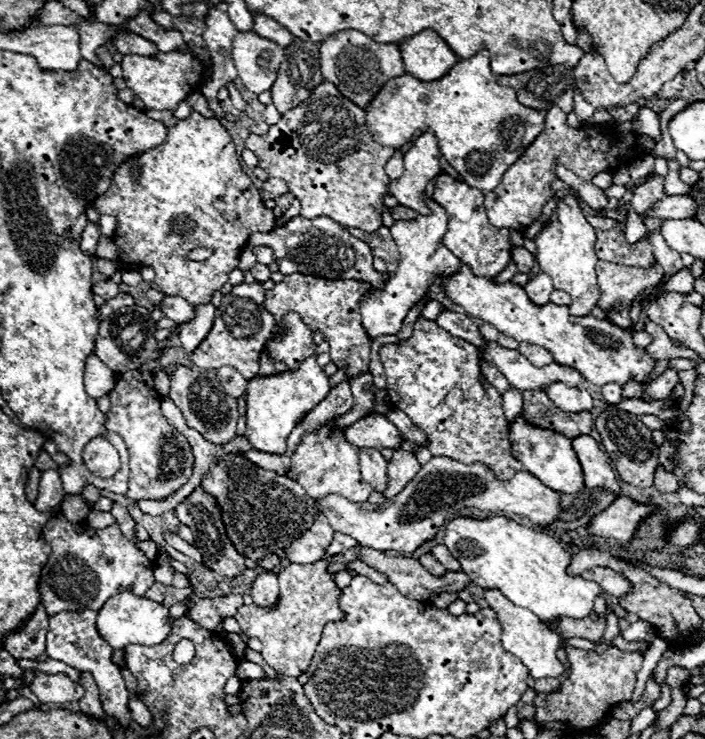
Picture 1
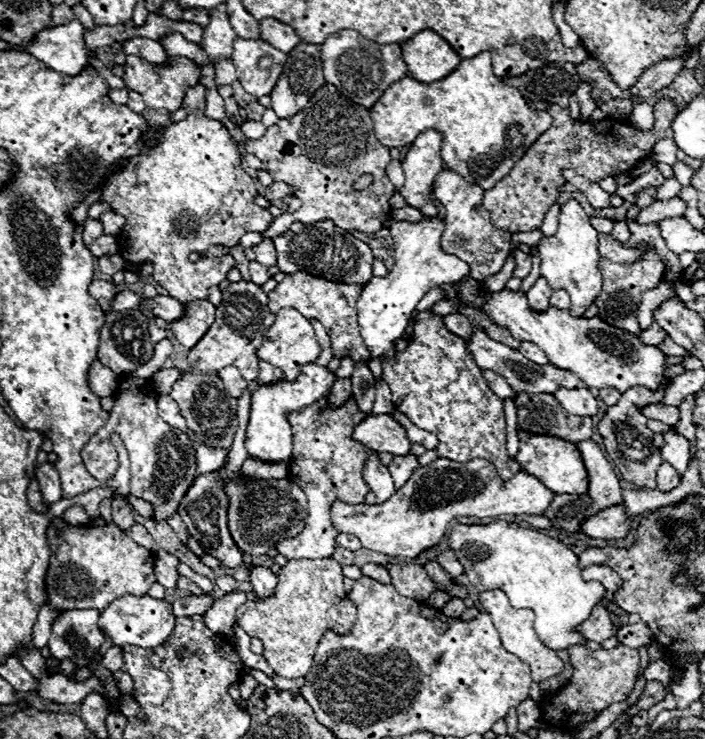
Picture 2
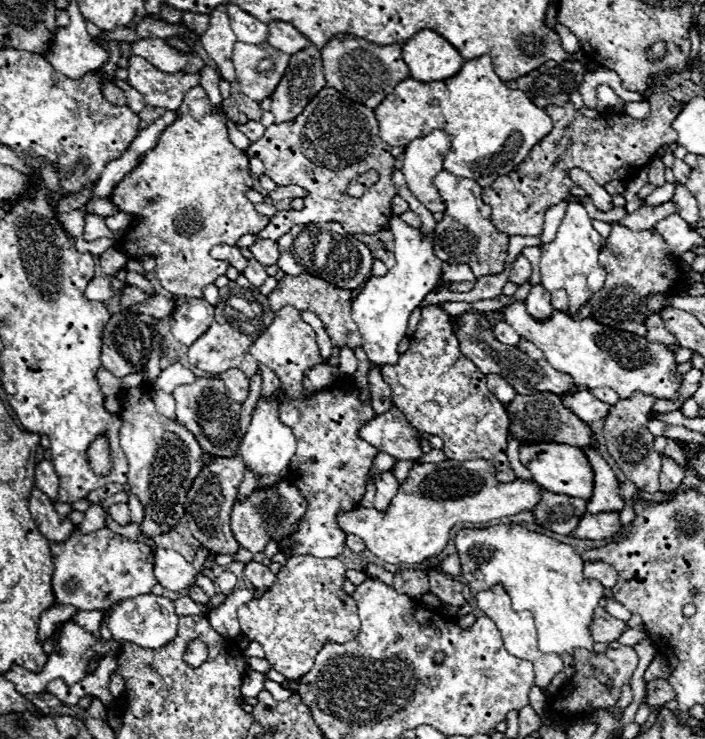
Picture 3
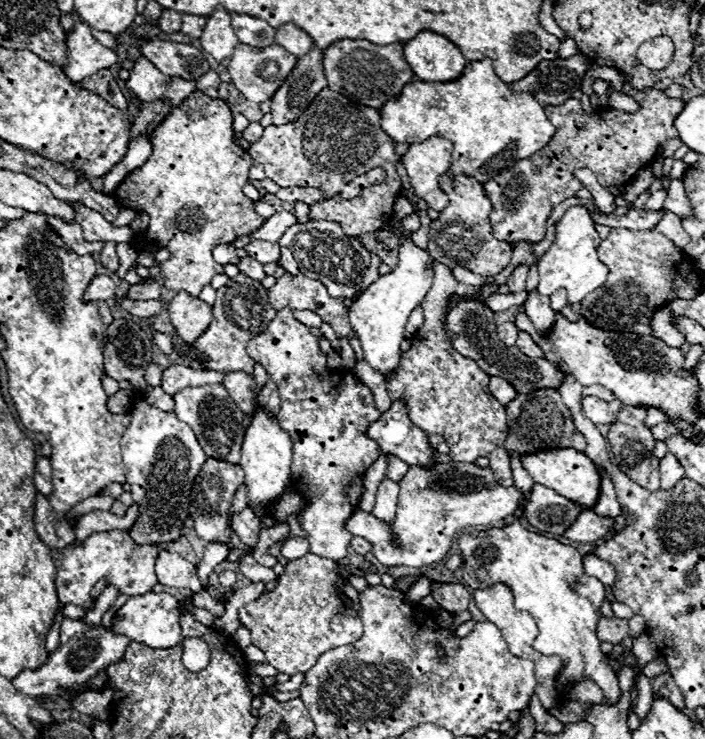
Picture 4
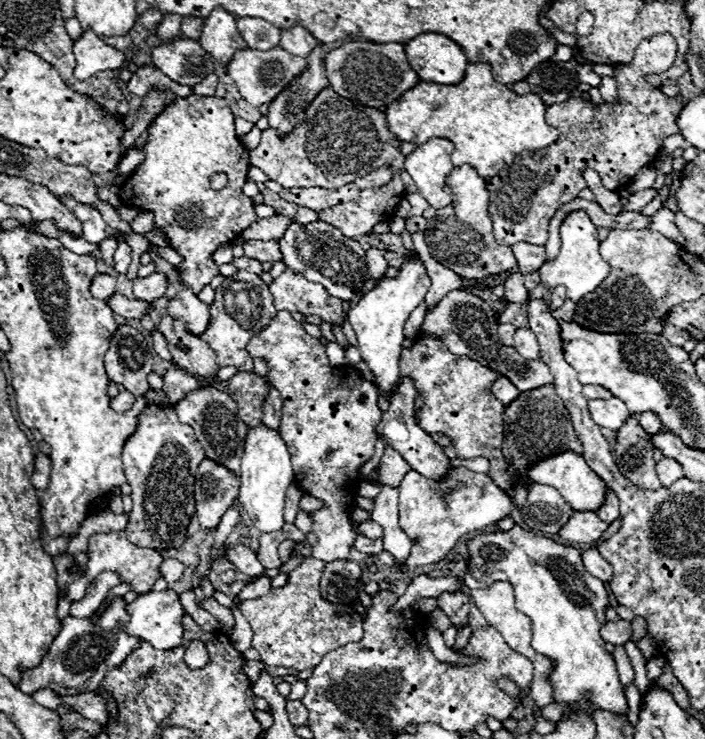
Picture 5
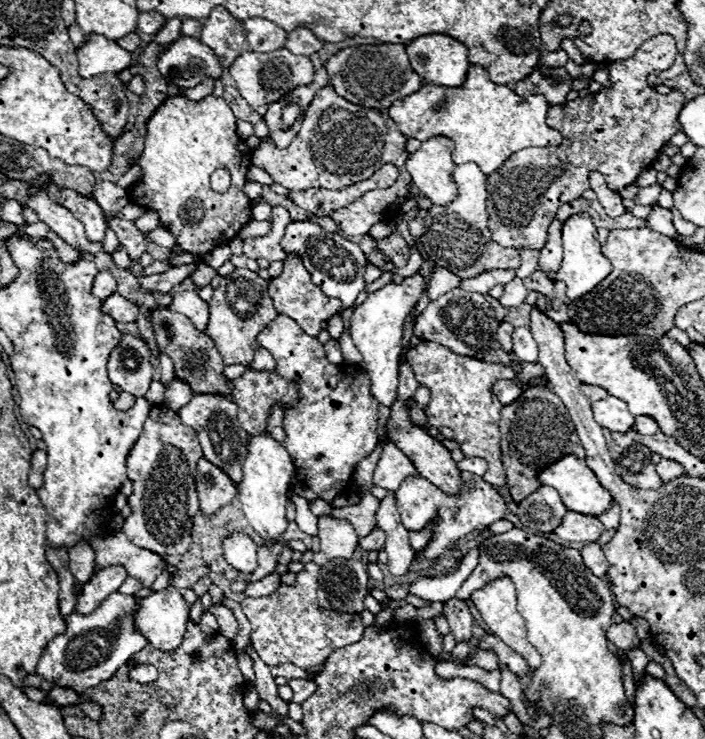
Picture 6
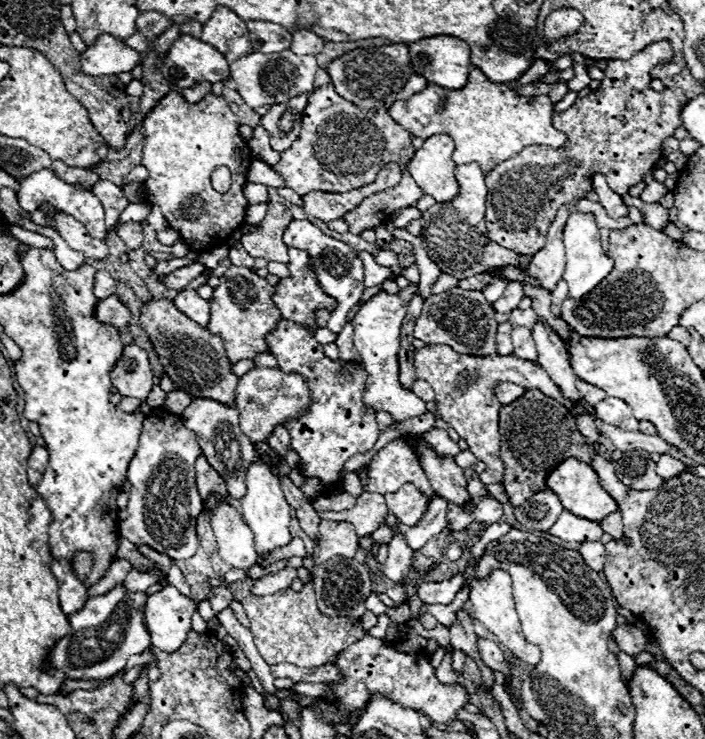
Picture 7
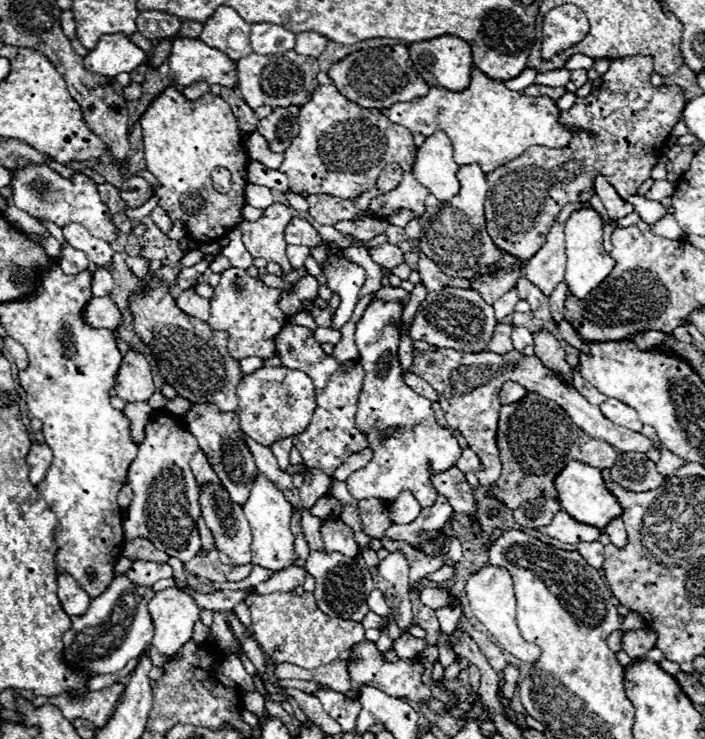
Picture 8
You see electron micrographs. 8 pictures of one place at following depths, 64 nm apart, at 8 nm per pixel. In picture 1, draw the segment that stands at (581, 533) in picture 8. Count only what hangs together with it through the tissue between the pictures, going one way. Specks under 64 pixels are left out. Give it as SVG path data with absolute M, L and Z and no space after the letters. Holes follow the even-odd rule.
M620 496L612 506L608 506L600 516L594 516L588 524L590 536L614 538L618 542L628 542L642 518L650 514L656 506L634 504L632 498Z

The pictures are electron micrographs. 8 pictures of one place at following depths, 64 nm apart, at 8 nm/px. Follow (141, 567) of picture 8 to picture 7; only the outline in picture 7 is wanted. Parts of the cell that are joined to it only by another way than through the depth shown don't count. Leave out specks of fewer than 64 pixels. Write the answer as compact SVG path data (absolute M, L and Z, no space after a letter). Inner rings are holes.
M158 566L154 572L138 572L138 570L130 570L126 580L124 580L124 586L134 592L134 590L148 590L152 584L156 584L158 580L162 578L162 568Z

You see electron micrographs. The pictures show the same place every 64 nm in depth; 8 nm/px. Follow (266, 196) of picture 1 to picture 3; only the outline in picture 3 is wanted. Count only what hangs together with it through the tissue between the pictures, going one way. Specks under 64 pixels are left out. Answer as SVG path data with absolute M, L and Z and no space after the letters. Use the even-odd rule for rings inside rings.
M278 186L278 190L270 192L268 196L272 200L284 200L284 198L294 200L294 198L306 198L308 192L304 192L304 188L300 188L300 186Z

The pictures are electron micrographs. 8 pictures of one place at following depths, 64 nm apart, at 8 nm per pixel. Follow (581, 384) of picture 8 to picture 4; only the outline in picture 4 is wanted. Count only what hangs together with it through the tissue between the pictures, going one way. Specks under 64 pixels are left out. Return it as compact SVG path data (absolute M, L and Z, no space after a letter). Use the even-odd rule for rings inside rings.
M586 386L584 390L582 390L582 394L584 396L596 396L596 398L600 398L600 400L614 400L614 394L608 390L608 388L604 388L604 386Z

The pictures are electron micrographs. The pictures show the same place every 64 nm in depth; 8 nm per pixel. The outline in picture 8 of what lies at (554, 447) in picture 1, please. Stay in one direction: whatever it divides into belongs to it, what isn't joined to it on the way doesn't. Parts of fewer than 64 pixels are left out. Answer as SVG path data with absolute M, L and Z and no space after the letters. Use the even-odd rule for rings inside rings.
M570 462L568 468L564 468L558 474L554 484L556 484L556 490L560 494L562 510L566 510L576 522L582 522L582 524L588 524L588 526L602 530L606 524L612 522L612 518L622 516L622 508L620 508L616 496L612 496L612 492L604 486L602 472L584 464L584 462Z

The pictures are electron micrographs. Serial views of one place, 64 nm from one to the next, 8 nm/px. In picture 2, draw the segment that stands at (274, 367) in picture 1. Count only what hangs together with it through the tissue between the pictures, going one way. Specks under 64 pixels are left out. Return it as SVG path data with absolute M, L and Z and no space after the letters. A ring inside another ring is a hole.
M260 362L258 382L260 382L260 384L272 384L272 382L278 382L278 380L282 380L282 370L280 370L280 368L274 368L272 364Z

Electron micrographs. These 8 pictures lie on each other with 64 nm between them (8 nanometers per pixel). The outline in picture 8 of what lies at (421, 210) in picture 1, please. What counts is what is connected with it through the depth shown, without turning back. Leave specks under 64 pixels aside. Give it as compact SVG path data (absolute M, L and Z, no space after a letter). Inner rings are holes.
M436 130L418 148L412 164L416 180L420 180L420 184L424 184L440 202L446 202L460 192L460 182L456 178L460 166L454 162L452 150L452 140L446 132Z

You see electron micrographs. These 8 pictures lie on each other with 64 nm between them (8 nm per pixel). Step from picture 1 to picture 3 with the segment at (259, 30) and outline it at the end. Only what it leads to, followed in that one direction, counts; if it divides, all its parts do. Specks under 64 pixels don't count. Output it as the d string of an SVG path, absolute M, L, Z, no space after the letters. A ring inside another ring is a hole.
M272 22L272 24L268 24L268 28L270 28L268 44L286 54L296 54L302 48L310 46L310 40L288 22Z

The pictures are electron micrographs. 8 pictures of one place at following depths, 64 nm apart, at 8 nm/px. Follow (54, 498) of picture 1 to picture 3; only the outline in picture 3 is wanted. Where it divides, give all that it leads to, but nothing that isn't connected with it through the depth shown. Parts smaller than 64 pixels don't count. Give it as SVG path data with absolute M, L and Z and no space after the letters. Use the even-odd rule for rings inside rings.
M40 460L36 464L36 476L34 478L36 478L36 488L40 488L50 500L54 500L58 494L58 476L54 472L52 462Z

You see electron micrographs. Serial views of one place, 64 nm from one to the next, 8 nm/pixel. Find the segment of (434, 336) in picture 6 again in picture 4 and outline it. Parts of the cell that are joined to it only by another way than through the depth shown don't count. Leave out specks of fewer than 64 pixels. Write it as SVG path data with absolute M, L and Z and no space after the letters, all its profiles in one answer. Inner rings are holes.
M448 300L444 328L446 332L450 332L450 340L456 352L476 360L476 364L480 364L484 372L490 372L490 376L506 378L518 390L518 394L536 392L540 388L558 388L564 378L552 364L548 364L546 358L528 360L528 356L524 356L516 346L502 344L496 334L494 312L478 300Z

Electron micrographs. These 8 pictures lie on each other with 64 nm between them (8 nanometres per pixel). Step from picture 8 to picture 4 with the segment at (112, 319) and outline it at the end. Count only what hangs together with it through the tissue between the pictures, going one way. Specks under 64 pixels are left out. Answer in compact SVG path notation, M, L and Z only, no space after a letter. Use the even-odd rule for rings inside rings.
M128 296L120 298L118 304L120 304L122 310L126 310L128 314L138 316L138 318L156 316L156 314L160 314L160 310L164 308L162 300L146 300L146 302L140 302L140 300L128 300Z

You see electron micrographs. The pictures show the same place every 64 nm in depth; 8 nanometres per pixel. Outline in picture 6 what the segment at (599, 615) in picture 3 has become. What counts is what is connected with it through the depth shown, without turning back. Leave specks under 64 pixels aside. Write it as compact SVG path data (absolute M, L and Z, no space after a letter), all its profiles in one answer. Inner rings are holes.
M622 622L622 624L612 624L608 630L606 630L606 638L616 644L620 650L628 652L628 650L634 650L634 648L640 648L640 638L636 634L636 628L630 624L630 622Z

